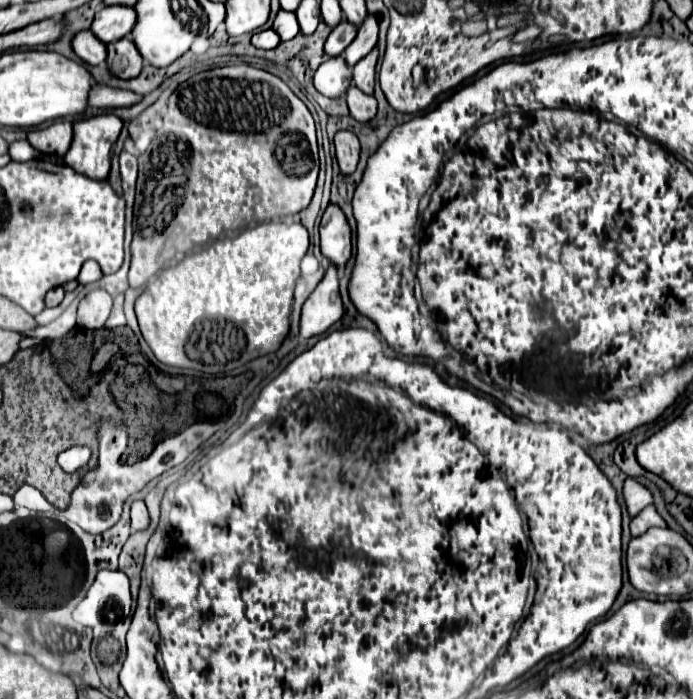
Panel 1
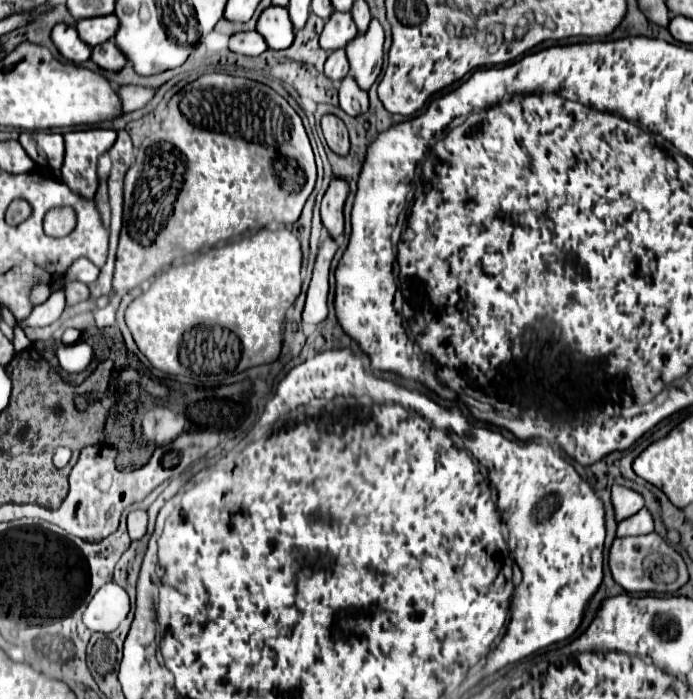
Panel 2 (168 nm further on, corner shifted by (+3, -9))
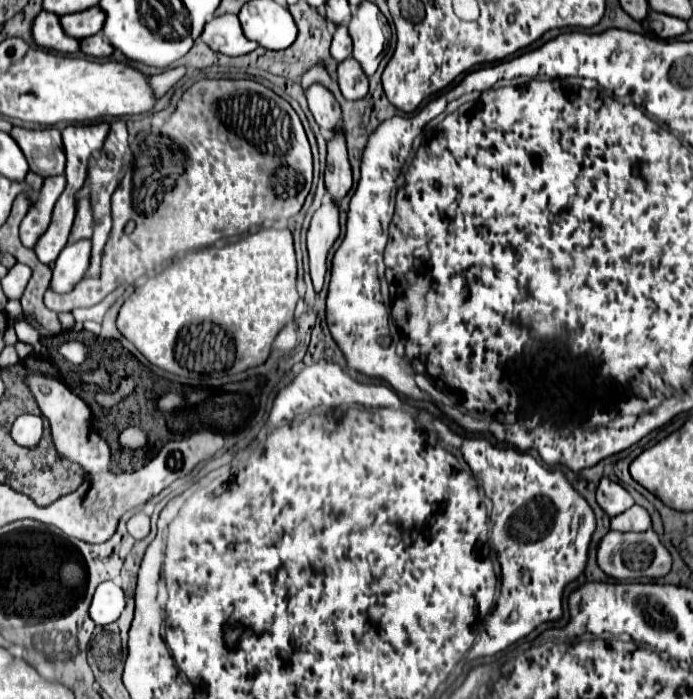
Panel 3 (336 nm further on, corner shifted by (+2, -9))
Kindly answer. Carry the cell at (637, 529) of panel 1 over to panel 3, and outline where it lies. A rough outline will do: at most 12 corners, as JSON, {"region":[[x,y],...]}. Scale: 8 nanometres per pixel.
{"region":[[633,505],[611,519],[615,531],[647,531],[651,517]]}

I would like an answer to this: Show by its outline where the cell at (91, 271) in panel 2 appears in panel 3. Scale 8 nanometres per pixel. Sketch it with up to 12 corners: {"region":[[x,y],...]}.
{"region":[[91,241],[67,245],[53,263],[51,285],[71,291],[87,271]]}

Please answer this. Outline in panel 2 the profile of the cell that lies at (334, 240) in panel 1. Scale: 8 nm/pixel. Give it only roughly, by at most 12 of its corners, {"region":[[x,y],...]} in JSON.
{"region":[[334,179],[322,199],[322,223],[332,239],[344,233],[348,185]]}

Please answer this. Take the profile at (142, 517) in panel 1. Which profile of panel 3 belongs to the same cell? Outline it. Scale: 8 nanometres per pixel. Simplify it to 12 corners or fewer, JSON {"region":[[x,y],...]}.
{"region":[[135,513],[127,529],[137,541],[149,535],[149,517]]}

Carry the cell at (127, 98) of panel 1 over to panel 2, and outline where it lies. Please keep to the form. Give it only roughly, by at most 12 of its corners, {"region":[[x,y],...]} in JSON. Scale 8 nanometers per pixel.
{"region":[[130,85],[120,87],[122,113],[142,109],[154,91]]}

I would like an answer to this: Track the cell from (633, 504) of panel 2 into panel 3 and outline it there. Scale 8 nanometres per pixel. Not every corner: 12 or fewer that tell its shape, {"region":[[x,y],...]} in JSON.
{"region":[[603,477],[595,499],[615,517],[633,505],[633,497]]}

